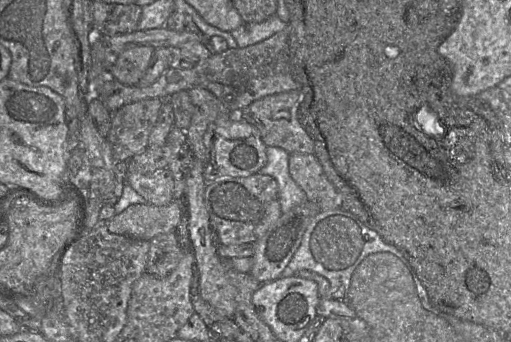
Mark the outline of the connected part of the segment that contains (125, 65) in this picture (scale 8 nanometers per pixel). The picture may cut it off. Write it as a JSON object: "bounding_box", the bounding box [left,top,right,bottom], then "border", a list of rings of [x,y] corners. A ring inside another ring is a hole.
{"bounding_box":[109,45,155,86],"border":[[[136,45],[121,52],[109,68],[109,76],[128,86],[135,86],[144,75],[155,48]]]}

